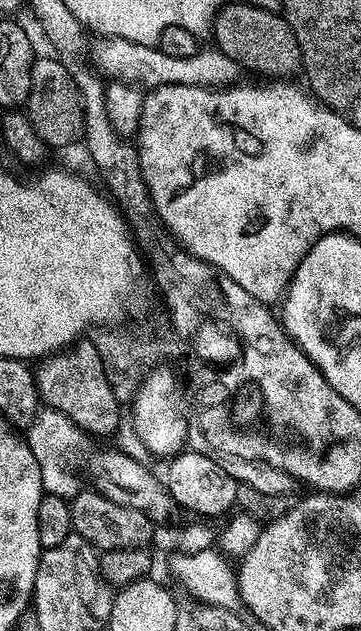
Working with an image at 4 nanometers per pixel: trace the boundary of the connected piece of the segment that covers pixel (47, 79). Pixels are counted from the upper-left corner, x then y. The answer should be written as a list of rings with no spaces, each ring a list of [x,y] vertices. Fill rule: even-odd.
[[[39,55],[32,66],[32,84],[24,105],[24,113],[30,120],[32,130],[39,138],[54,148],[66,148],[69,144],[79,143],[84,130],[84,114],[80,106],[80,94],[72,74],[53,55]]]

